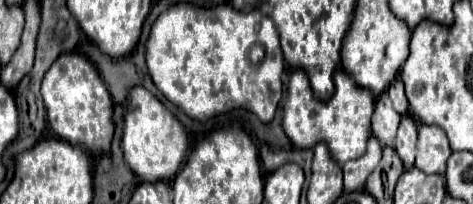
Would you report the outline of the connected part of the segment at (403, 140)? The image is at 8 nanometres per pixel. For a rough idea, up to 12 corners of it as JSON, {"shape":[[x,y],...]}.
{"shape":[[408,114],[400,120],[394,148],[404,166],[416,156],[416,122]]}

